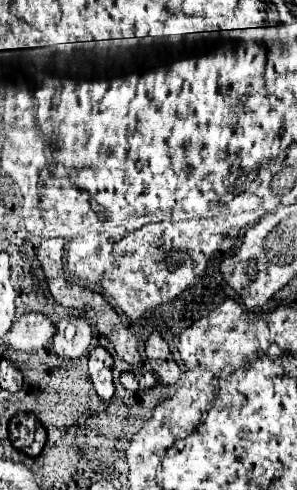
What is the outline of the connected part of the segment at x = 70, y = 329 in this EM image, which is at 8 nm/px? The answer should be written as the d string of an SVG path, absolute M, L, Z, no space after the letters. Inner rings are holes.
M62 318L56 324L56 334L52 338L52 346L60 358L76 360L88 350L90 340L92 340L92 328L86 320Z

